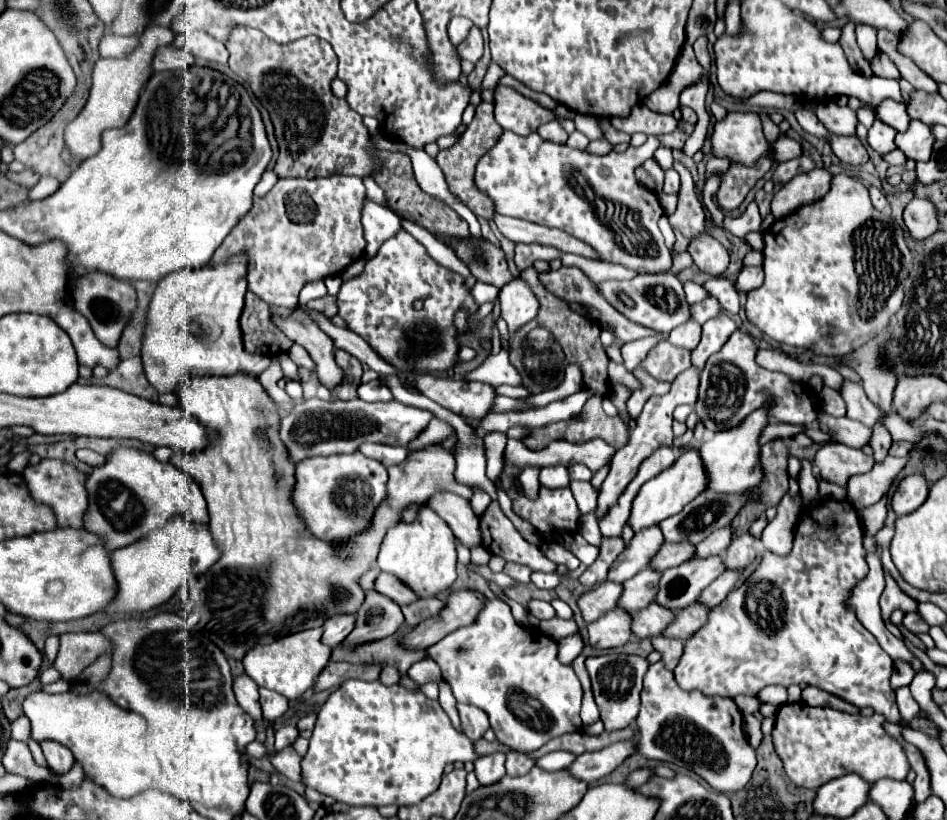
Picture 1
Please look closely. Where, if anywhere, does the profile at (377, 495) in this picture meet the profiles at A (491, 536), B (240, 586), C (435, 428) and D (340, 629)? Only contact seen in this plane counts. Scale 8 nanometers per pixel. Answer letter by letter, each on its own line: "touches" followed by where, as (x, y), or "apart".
A: apart
B: touches (324, 538)
C: apart
D: apart

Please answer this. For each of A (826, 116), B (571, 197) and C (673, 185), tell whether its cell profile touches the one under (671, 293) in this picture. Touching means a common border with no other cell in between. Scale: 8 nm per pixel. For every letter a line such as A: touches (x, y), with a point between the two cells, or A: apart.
A: apart
B: touches (650, 273)
C: apart

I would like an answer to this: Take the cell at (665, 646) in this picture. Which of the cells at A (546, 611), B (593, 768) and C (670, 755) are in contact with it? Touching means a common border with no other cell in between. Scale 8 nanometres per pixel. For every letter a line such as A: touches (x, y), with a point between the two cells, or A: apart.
A: apart
B: apart
C: touches (666, 666)

